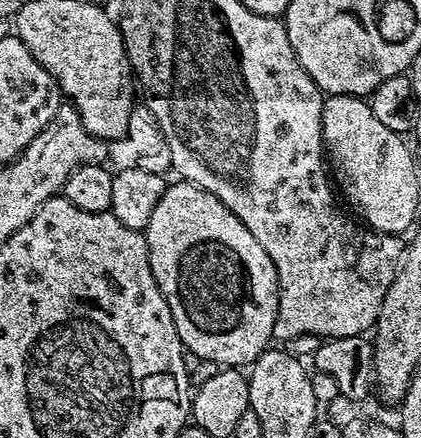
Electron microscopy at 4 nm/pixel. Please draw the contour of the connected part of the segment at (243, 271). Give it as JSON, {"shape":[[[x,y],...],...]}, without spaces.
{"shape":[[[168,183],[164,187],[161,198],[157,202],[157,206],[153,210],[153,214],[149,218],[145,229],[147,253],[149,254],[149,262],[153,270],[153,278],[161,290],[165,302],[169,302],[169,310],[173,314],[173,322],[177,326],[177,334],[181,338],[184,349],[190,355],[192,352],[193,355],[200,356],[203,360],[212,360],[215,366],[250,366],[254,364],[261,353],[268,351],[270,344],[267,343],[272,343],[273,340],[273,322],[277,318],[277,306],[279,305],[277,270],[273,266],[269,254],[265,254],[265,250],[261,250],[261,242],[257,242],[257,238],[253,238],[253,234],[249,234],[247,227],[216,196],[209,194],[195,184],[178,183]]]}

